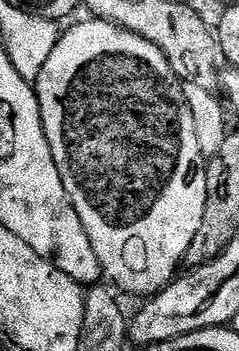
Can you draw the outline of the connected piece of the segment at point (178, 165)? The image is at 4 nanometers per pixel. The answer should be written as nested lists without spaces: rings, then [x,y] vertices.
[[[93,17],[87,20],[87,23],[76,24],[71,31],[61,32],[58,43],[52,49],[48,61],[44,62],[44,67],[40,69],[38,79],[32,86],[34,94],[38,96],[44,133],[52,149],[56,169],[60,169],[60,181],[64,181],[64,189],[88,233],[88,241],[92,241],[92,249],[96,249],[96,257],[100,257],[103,276],[107,280],[110,278],[109,282],[119,292],[122,290],[130,295],[149,297],[174,282],[188,253],[188,245],[192,245],[192,237],[196,237],[196,229],[200,229],[200,221],[204,221],[204,205],[208,201],[208,159],[200,149],[200,141],[196,141],[196,125],[192,121],[192,109],[188,109],[188,101],[184,97],[183,80],[172,69],[162,50],[152,45],[150,39],[145,39],[143,35],[129,31],[126,27],[117,27],[115,23]]]

